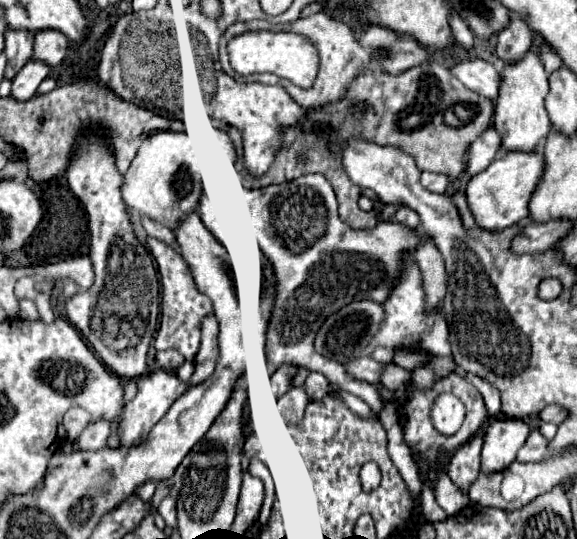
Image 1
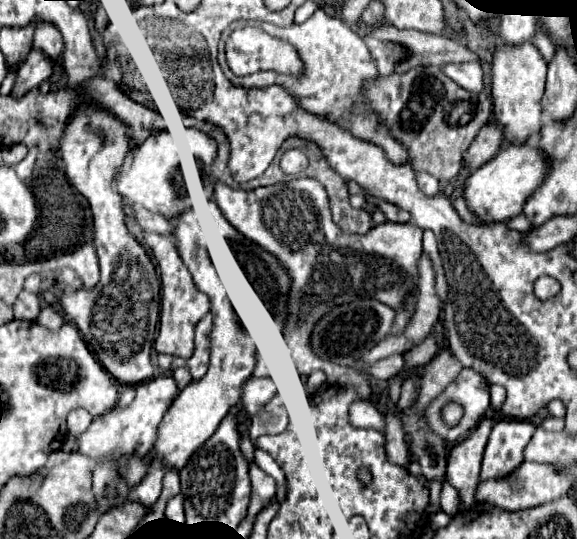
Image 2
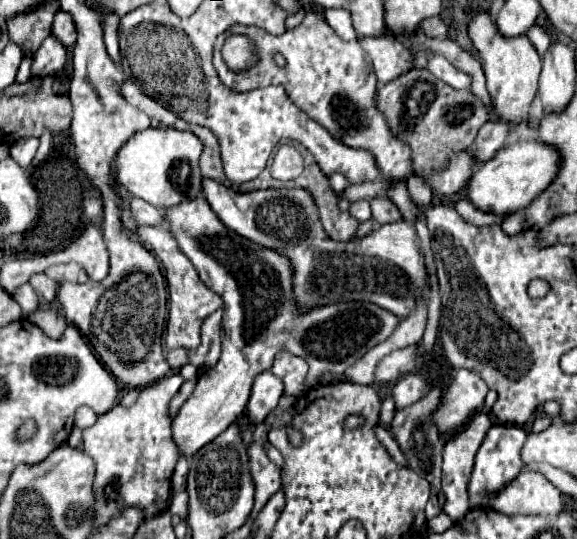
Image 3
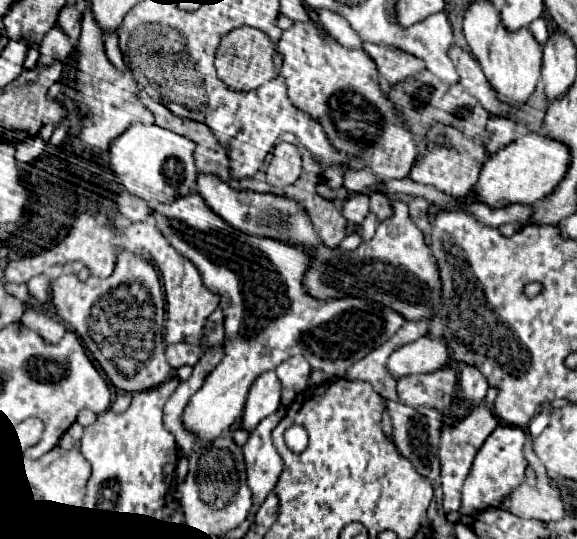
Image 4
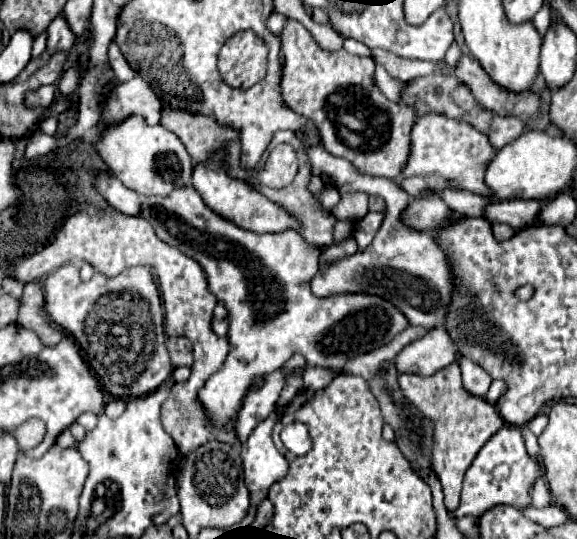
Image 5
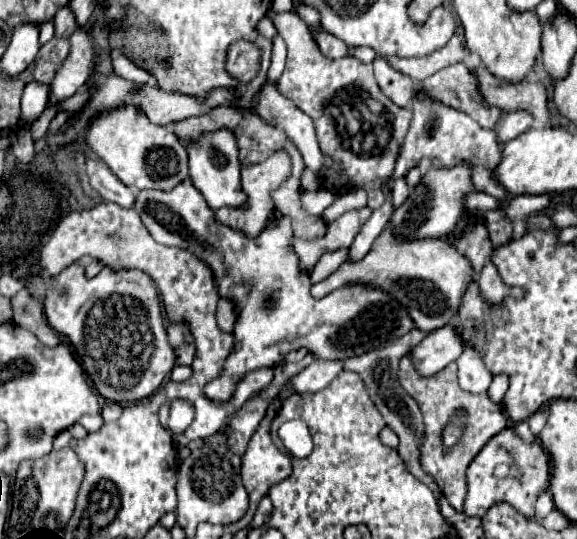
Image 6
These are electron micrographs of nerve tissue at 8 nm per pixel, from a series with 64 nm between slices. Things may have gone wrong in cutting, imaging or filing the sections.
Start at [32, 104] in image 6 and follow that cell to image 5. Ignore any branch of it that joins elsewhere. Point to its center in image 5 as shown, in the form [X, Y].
[45, 96]

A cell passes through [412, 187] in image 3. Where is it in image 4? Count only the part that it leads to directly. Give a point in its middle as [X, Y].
[419, 207]

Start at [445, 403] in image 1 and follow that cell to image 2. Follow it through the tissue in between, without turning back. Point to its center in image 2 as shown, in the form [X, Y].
[453, 412]

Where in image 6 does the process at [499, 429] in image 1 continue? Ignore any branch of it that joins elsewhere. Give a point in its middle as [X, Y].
[529, 467]

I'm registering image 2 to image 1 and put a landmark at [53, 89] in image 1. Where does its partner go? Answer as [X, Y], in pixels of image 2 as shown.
[50, 91]

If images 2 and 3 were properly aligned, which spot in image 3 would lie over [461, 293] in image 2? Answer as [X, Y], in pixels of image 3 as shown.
[455, 295]

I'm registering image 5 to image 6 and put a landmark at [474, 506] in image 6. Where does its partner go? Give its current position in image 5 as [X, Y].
[474, 506]

